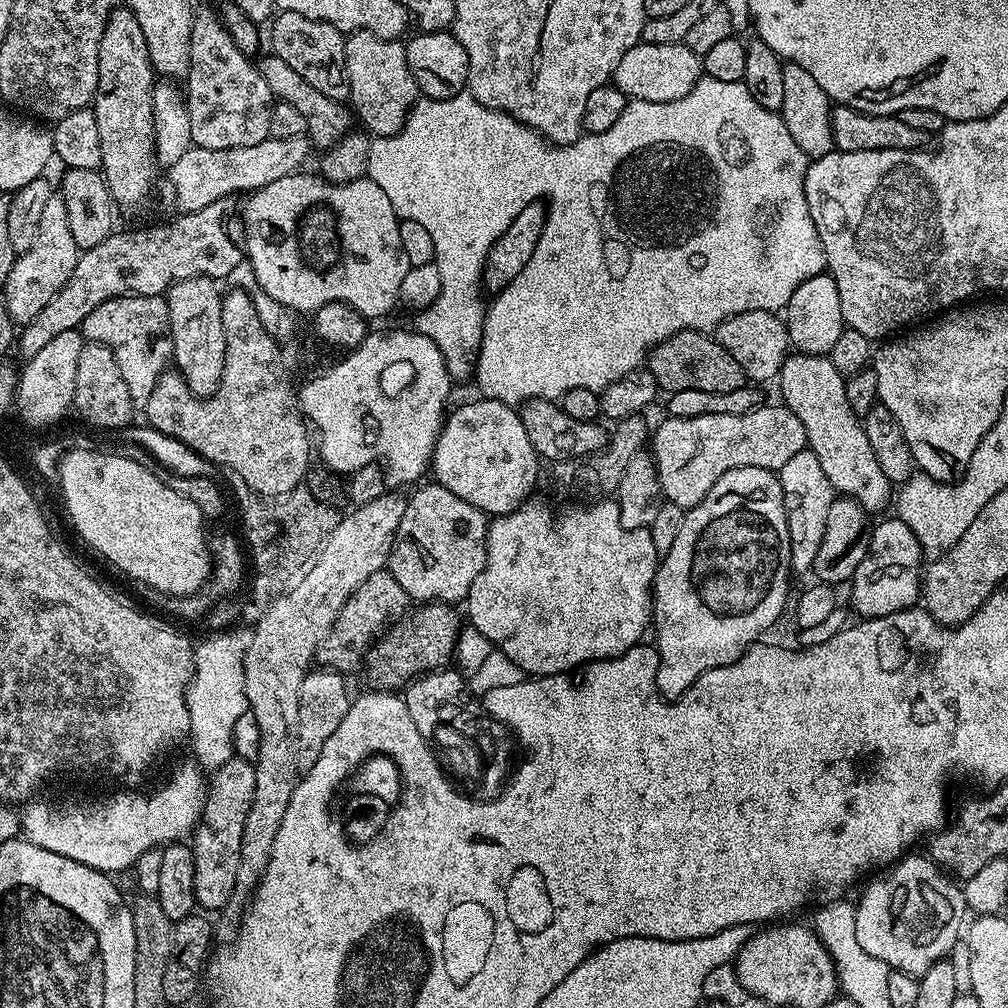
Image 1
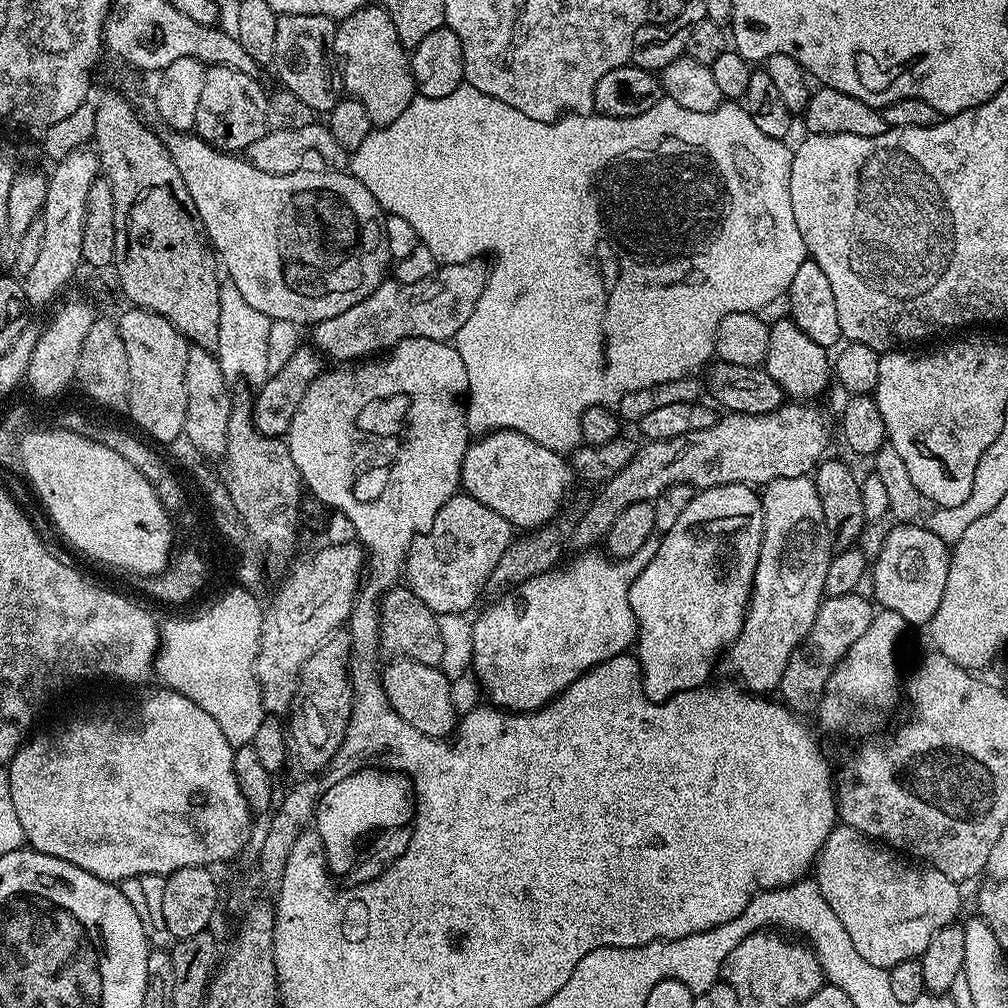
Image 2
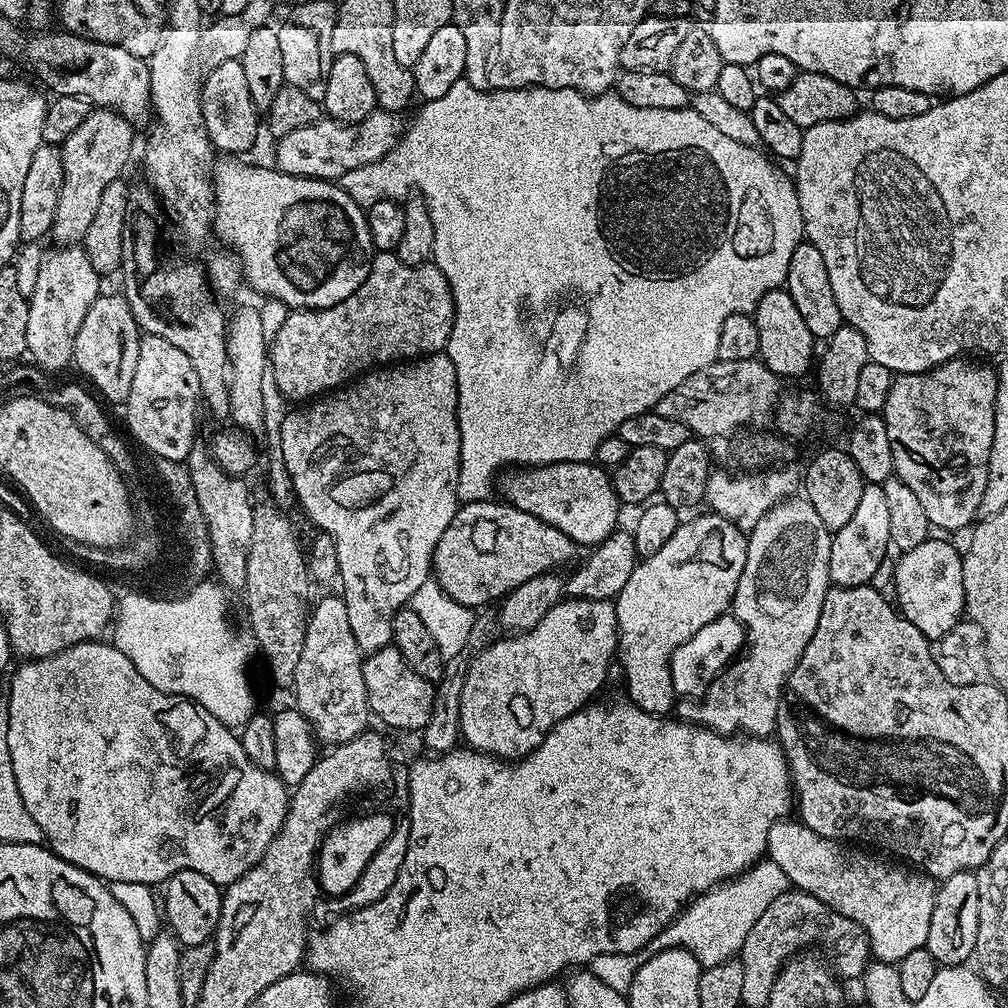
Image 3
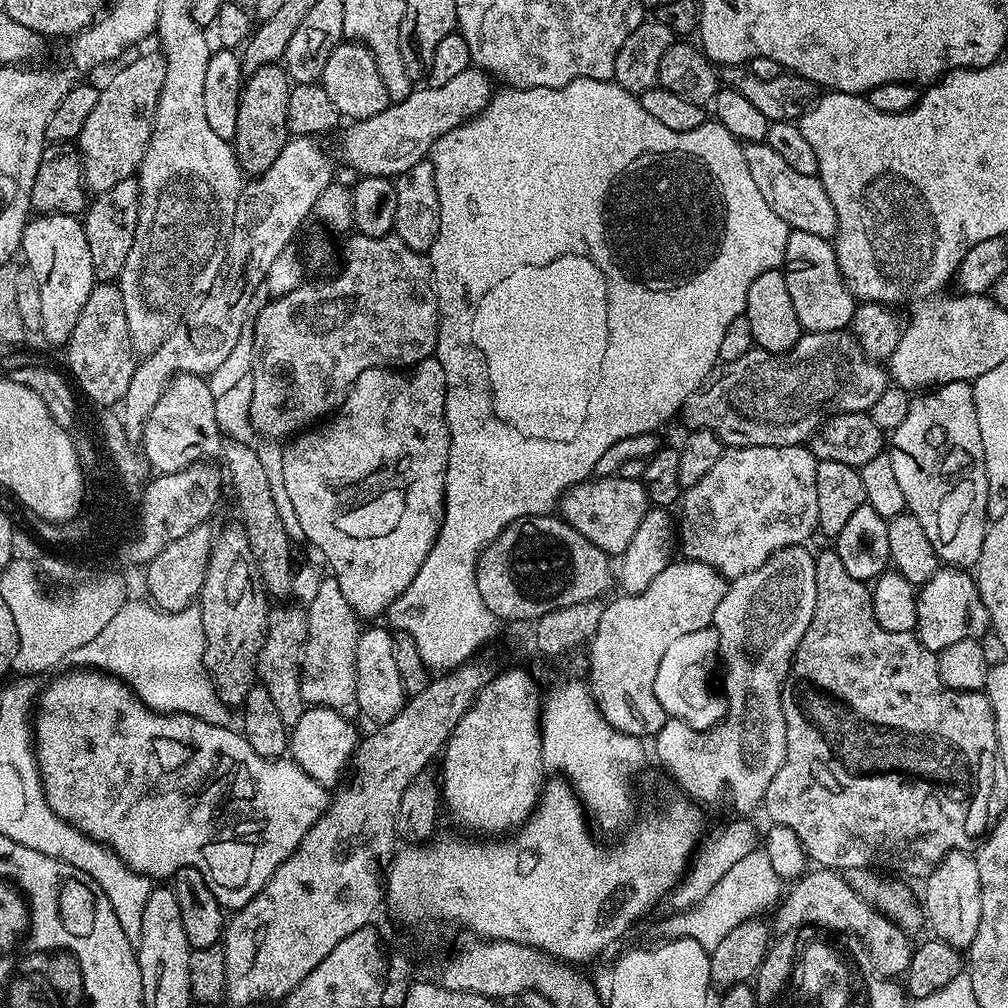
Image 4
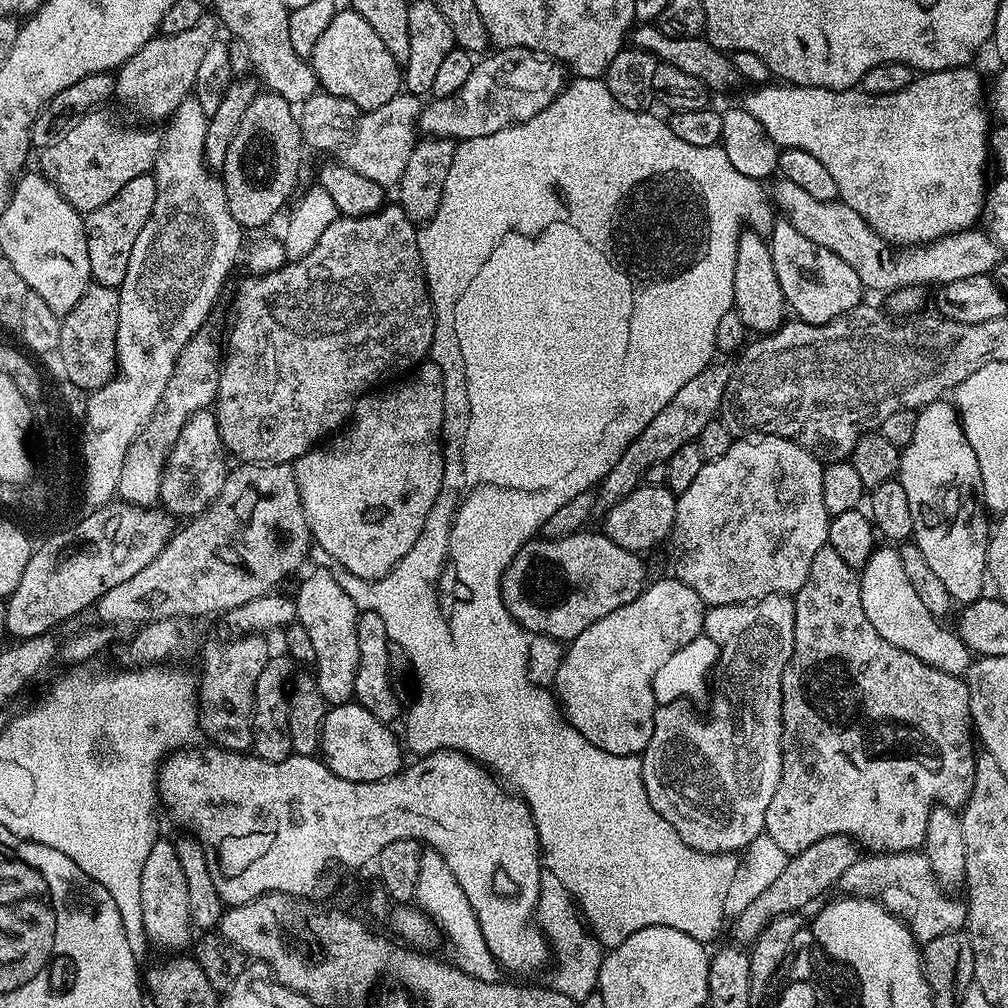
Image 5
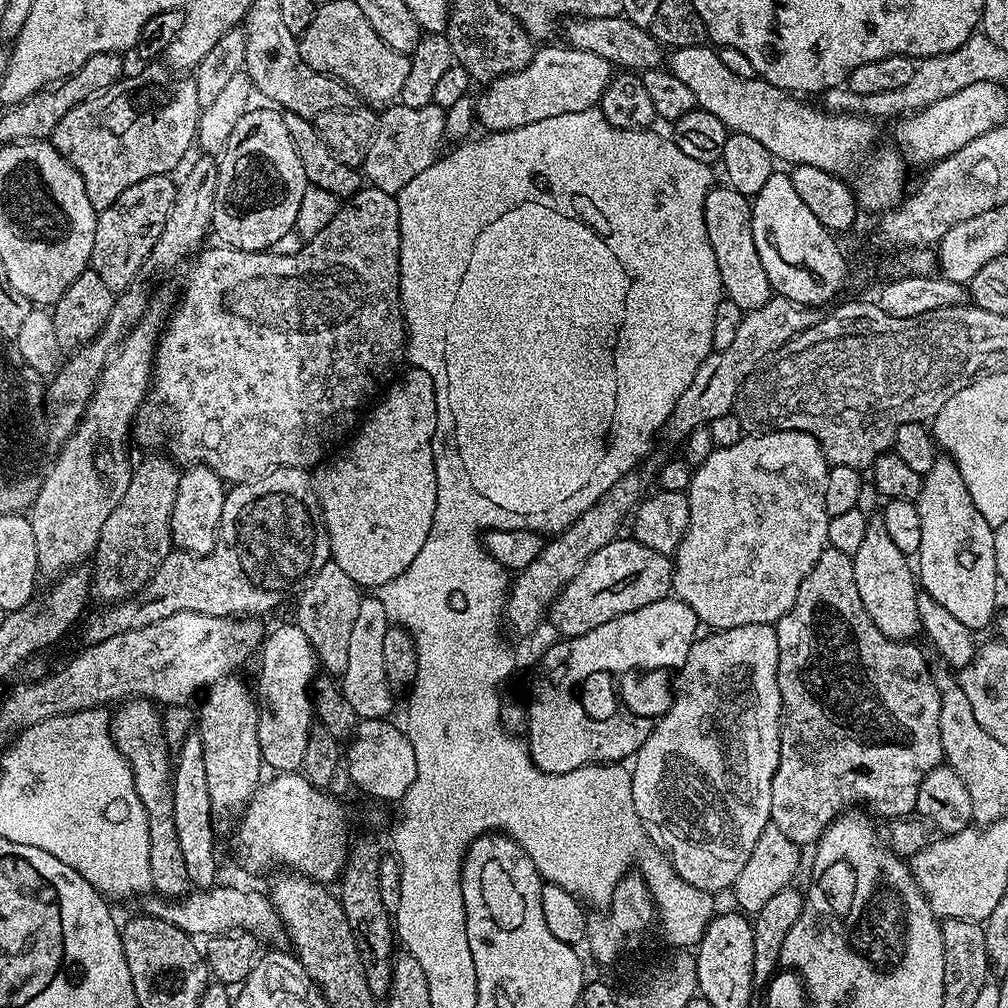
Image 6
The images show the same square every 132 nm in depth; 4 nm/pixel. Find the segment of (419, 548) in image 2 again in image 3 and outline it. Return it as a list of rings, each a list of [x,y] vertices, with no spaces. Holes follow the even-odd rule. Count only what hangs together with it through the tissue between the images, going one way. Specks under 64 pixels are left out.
[[[489,498],[470,504],[461,503],[450,526],[446,526],[446,534],[438,538],[438,546],[432,555],[432,572],[438,587],[454,603],[473,610],[491,605],[491,600],[499,601],[522,586],[522,582],[538,578],[538,574],[559,569],[559,564],[570,563],[578,552],[578,545],[569,536],[562,534],[562,530],[554,530],[554,526],[542,522],[542,518],[534,518],[534,514],[526,514],[526,510],[518,510],[513,504],[495,504],[494,501]]]

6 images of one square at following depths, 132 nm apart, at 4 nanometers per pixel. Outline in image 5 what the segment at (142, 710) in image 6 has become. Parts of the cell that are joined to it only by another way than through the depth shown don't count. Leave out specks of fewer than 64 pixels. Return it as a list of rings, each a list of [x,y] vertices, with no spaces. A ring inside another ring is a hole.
[[[157,838],[146,854],[146,863],[142,866],[142,926],[148,936],[149,945],[165,948],[168,954],[176,954],[193,943],[194,929],[190,918],[190,893],[186,890],[186,874],[182,874],[182,865],[178,862],[178,850],[170,839]]]

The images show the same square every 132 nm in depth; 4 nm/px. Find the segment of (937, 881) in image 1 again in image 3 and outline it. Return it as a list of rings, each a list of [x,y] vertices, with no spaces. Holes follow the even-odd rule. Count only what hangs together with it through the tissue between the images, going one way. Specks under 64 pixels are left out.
[[[785,818],[771,826],[766,854],[785,871],[797,891],[811,894],[858,922],[868,936],[871,955],[879,963],[898,964],[911,951],[927,945],[937,883],[928,873],[852,848],[816,834],[799,819]]]

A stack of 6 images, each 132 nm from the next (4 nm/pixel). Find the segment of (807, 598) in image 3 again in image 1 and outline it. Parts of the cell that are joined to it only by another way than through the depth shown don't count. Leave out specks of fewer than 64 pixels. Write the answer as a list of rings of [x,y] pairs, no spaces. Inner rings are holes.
[[[810,450],[794,454],[786,466],[778,469],[784,505],[786,506],[786,522],[790,530],[790,562],[791,571],[812,572],[814,558],[818,558],[818,546],[822,546],[822,534],[826,534],[826,514],[830,514],[830,506],[834,499],[834,490],[830,486],[830,478],[826,478],[822,470],[822,462]]]

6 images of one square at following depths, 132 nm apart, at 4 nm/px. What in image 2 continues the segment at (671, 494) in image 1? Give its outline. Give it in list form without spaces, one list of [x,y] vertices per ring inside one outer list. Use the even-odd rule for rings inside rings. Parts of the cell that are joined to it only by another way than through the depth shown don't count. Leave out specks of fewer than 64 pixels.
[[[785,402],[778,410],[770,414],[724,414],[717,419],[714,426],[706,430],[694,430],[684,436],[669,440],[649,440],[637,447],[634,458],[609,480],[603,481],[600,493],[588,504],[588,509],[576,520],[572,528],[572,537],[567,537],[566,544],[570,549],[592,550],[596,543],[607,537],[610,526],[614,526],[614,518],[631,504],[643,500],[649,502],[656,499],[671,484],[689,484],[693,490],[703,490],[727,484],[750,484],[763,486],[778,478],[798,478],[807,476],[825,459],[828,448],[828,420],[820,408],[812,408],[808,402]]]

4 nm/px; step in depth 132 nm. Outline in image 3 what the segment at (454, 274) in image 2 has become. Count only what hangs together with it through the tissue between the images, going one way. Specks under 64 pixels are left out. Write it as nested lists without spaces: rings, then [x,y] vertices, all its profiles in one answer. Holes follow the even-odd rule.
[[[376,252],[371,257],[367,278],[354,294],[350,294],[350,298],[325,308],[289,311],[286,322],[270,343],[270,367],[285,400],[308,402],[347,385],[373,365],[388,366],[393,362],[411,362],[443,353],[448,346],[455,313],[456,304],[452,301],[448,280],[432,262],[415,268],[403,264],[395,252]]]

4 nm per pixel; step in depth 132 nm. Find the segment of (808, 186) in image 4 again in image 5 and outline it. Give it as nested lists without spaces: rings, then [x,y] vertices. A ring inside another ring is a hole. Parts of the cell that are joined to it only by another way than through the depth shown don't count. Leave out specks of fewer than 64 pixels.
[[[783,178],[770,188],[770,196],[781,208],[783,219],[786,219],[810,242],[818,242],[818,246],[826,246],[830,254],[838,254],[854,274],[864,283],[865,289],[882,294],[896,292],[902,287],[939,286],[949,284],[958,278],[974,278],[989,275],[1002,259],[1002,249],[987,231],[954,232],[951,236],[943,236],[923,246],[904,246],[896,256],[896,268],[888,265],[884,257],[886,241],[858,214],[858,210],[850,210],[839,199],[819,200],[794,182]]]

